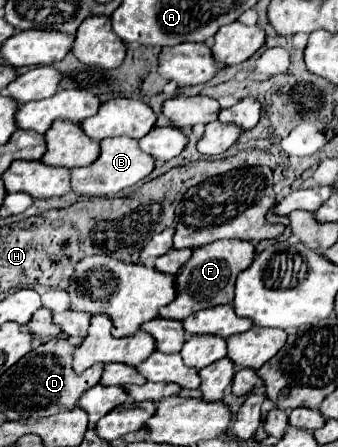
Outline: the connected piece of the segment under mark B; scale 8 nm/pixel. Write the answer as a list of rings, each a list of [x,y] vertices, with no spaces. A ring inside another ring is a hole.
[[[106,138],[100,142],[100,156],[84,168],[72,168],[72,190],[78,196],[114,196],[124,188],[134,186],[154,170],[154,158],[144,154],[132,138]]]

